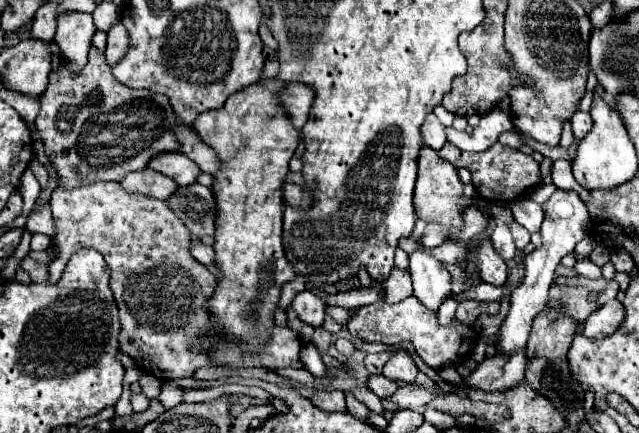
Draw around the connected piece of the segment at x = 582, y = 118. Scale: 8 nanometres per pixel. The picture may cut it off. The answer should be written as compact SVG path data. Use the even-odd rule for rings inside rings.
M576 112L572 118L572 134L576 140L582 140L592 130L592 118L588 112Z

